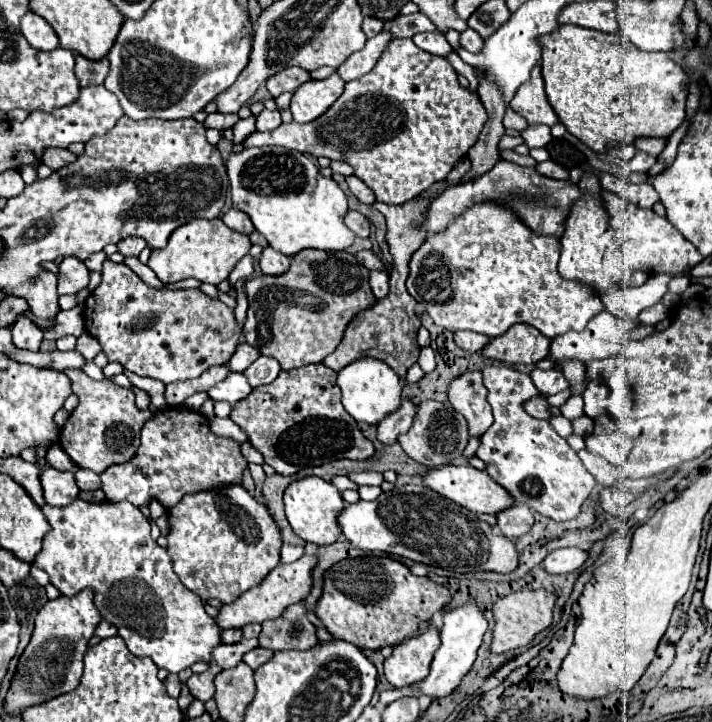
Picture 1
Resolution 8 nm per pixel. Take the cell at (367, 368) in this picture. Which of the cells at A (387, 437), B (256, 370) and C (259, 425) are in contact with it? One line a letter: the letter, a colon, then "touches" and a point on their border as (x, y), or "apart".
A: touches (393, 412)
B: apart
C: touches (342, 404)

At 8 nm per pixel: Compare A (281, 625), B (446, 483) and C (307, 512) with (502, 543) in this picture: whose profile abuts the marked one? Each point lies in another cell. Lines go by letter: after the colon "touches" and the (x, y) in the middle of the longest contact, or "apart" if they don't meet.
A: apart
B: touches (447, 498)
C: touches (338, 522)

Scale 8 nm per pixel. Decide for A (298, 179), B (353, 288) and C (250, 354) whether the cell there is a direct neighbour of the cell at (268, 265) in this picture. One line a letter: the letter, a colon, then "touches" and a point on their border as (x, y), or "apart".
A: touches (279, 251)
B: touches (280, 274)
C: apart

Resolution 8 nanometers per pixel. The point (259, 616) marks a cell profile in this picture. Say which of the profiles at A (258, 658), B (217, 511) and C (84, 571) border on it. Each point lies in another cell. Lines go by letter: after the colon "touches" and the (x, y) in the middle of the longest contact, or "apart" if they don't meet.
A: apart
B: touches (251, 588)
C: touches (218, 624)

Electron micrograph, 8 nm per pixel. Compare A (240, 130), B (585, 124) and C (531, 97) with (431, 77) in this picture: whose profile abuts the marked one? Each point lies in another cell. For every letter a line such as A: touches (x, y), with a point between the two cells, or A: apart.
A: touches (247, 135)
B: apart
C: apart

